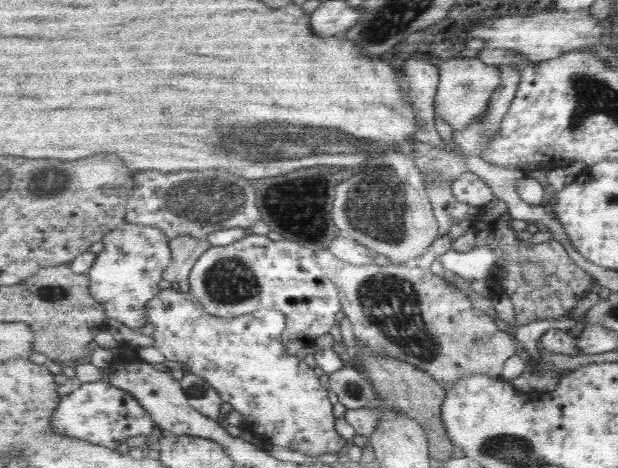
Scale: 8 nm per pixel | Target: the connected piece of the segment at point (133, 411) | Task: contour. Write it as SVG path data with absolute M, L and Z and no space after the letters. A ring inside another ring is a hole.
M100 380L84 383L62 397L53 411L51 429L53 433L58 433L58 436L68 436L116 450L116 447L124 444L128 438L147 437L154 429L159 429L159 426L135 397L110 385L109 382Z

